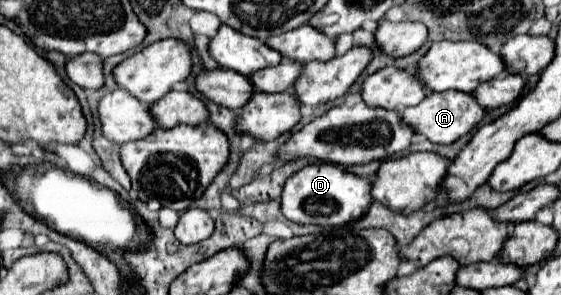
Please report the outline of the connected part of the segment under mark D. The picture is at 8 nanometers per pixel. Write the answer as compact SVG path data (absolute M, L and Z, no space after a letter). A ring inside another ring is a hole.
M309 164L295 172L283 186L281 212L295 224L319 224L319 226L343 226L359 220L371 204L371 182L347 172L335 164Z

